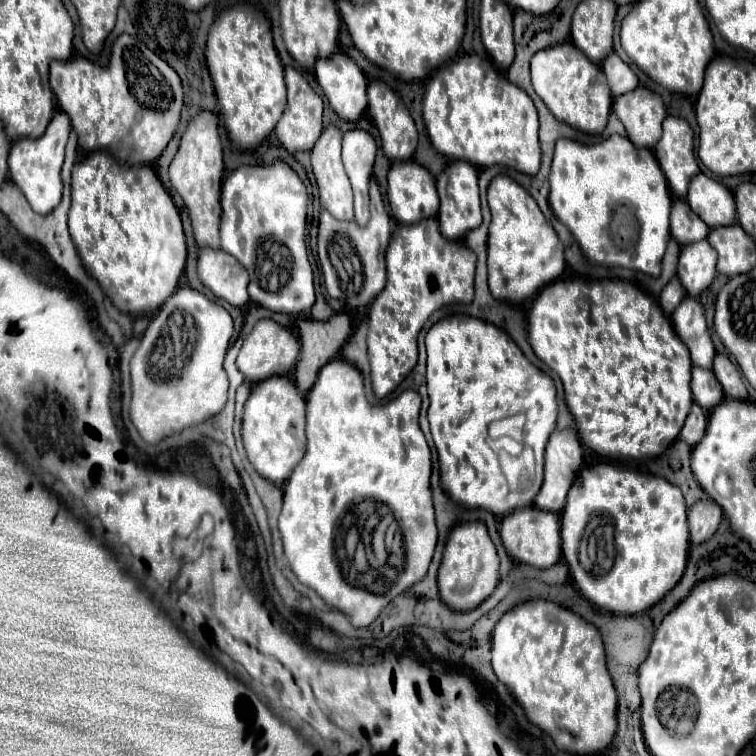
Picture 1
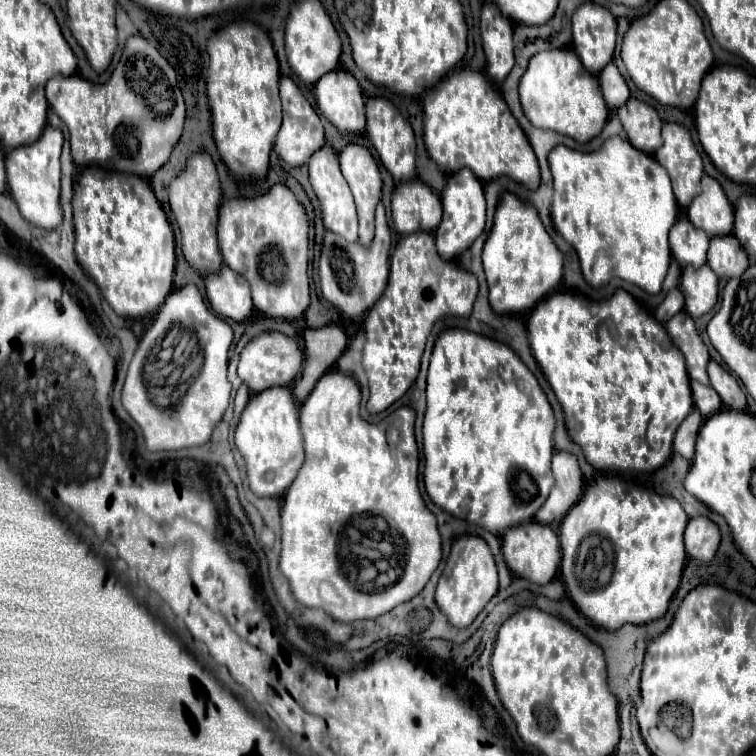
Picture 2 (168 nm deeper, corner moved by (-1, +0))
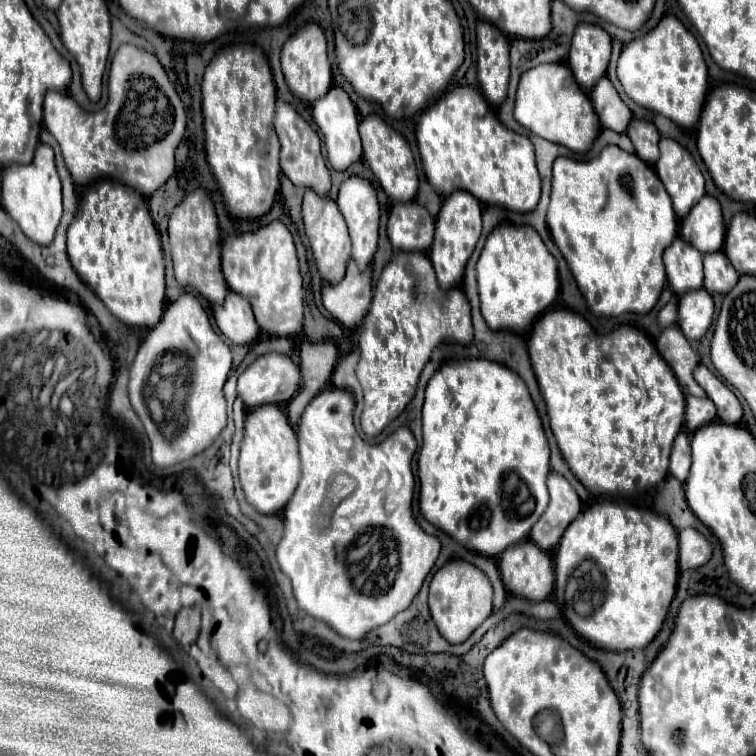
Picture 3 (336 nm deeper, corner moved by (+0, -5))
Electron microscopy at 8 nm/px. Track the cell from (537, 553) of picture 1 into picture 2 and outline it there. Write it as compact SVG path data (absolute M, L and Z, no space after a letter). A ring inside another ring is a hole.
M528 521L526 525L514 525L514 529L508 529L502 535L502 553L512 573L538 585L544 585L556 577L562 557L560 541L554 529L550 525L538 525L538 521Z

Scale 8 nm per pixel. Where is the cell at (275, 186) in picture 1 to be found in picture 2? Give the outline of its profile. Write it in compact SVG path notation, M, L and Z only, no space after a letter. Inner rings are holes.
M276 183L266 193L256 197L226 199L218 219L218 247L224 263L236 273L248 279L252 289L254 307L274 319L296 319L310 303L310 279L308 279L308 217L296 195L284 185Z

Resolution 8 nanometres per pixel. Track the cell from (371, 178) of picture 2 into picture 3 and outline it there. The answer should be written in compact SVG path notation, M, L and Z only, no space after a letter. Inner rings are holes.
M351 176L339 188L337 206L339 206L341 216L345 218L345 224L349 230L351 258L357 262L359 270L367 270L373 260L373 254L377 250L377 238L379 238L379 204L377 204L375 188L365 178Z

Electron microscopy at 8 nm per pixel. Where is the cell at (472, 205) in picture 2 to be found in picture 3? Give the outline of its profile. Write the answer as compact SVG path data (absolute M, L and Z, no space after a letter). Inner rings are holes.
M457 190L453 192L445 202L443 208L437 216L437 226L435 226L435 240L433 246L429 250L429 260L437 272L437 280L441 290L451 290L455 286L461 284L463 274L465 274L465 264L469 260L469 256L475 250L475 244L479 240L481 234L481 204L477 202L477 198L473 198L469 192Z

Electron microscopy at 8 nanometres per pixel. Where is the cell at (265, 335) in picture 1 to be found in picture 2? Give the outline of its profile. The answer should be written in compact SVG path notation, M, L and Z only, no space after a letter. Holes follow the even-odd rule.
M264 331L258 337L250 339L240 353L238 377L250 387L252 393L260 393L268 387L276 385L290 385L302 367L302 349L300 345L278 331Z

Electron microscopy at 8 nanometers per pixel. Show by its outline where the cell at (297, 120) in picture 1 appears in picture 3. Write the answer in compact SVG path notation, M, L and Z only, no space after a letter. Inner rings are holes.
M277 100L277 112L275 112L275 128L281 142L281 168L283 174L295 184L303 188L315 190L319 196L327 196L331 190L331 176L327 170L327 164L321 154L321 138L317 132L283 100Z

